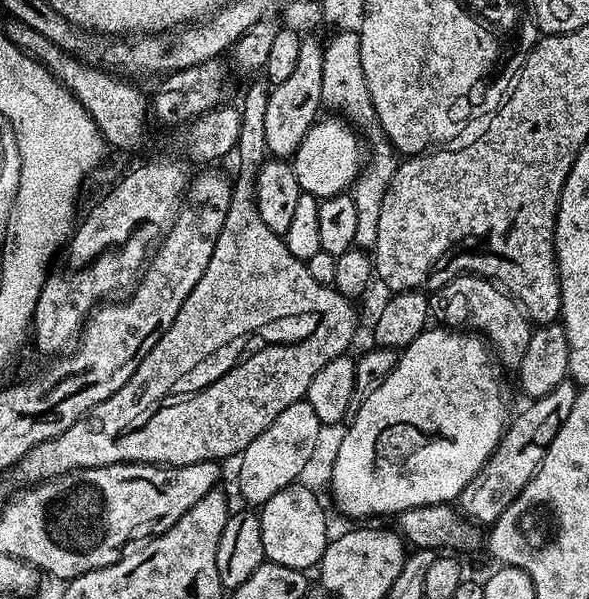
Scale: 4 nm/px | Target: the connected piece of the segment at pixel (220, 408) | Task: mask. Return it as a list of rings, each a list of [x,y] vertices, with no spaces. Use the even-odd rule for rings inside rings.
[[[267,82],[252,83],[248,87],[248,92],[244,95],[244,104],[239,104],[241,132],[238,134],[234,155],[240,158],[240,176],[234,179],[232,183],[230,209],[226,209],[226,221],[222,225],[222,233],[218,233],[214,253],[210,253],[210,265],[206,265],[206,273],[202,273],[198,285],[194,285],[194,289],[190,289],[190,297],[186,297],[186,301],[182,301],[182,309],[178,309],[178,317],[174,317],[174,322],[162,333],[162,337],[158,338],[157,344],[146,353],[139,372],[134,374],[131,382],[123,385],[122,389],[118,389],[108,400],[94,405],[80,420],[74,421],[74,425],[70,425],[70,429],[66,429],[66,433],[62,433],[45,443],[39,443],[37,447],[26,452],[24,458],[18,464],[18,472],[20,471],[21,477],[25,479],[23,481],[25,484],[31,485],[40,483],[43,479],[53,479],[62,473],[73,471],[79,467],[101,467],[102,465],[114,465],[115,463],[155,463],[157,465],[177,467],[178,465],[194,465],[198,461],[214,463],[225,461],[224,459],[230,458],[231,455],[232,458],[239,456],[240,452],[246,449],[246,445],[250,445],[250,441],[254,441],[254,437],[258,437],[258,433],[262,433],[272,424],[274,417],[278,417],[278,413],[282,413],[282,409],[301,402],[307,396],[310,383],[315,374],[322,369],[323,365],[326,365],[327,361],[345,354],[351,348],[353,335],[359,324],[358,314],[356,315],[355,309],[352,308],[354,306],[353,300],[346,298],[345,295],[339,295],[335,287],[327,283],[314,281],[314,277],[310,277],[308,272],[307,262],[294,257],[294,253],[290,253],[290,249],[286,249],[283,238],[272,232],[262,222],[262,217],[258,217],[256,174],[260,164],[265,162],[268,155],[266,149],[266,101],[268,100],[269,90],[270,87]],[[194,365],[198,366],[198,387],[175,389],[174,381],[193,369]]]

